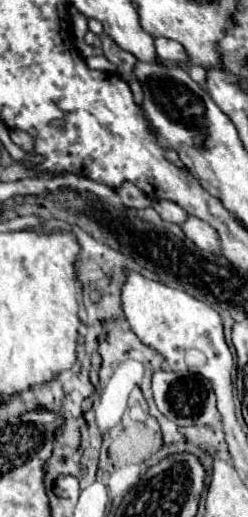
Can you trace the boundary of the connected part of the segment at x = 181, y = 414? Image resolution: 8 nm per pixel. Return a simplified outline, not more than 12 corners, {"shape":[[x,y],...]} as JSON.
{"shape":[[157,369],[159,411],[179,427],[221,423],[213,385]]}

